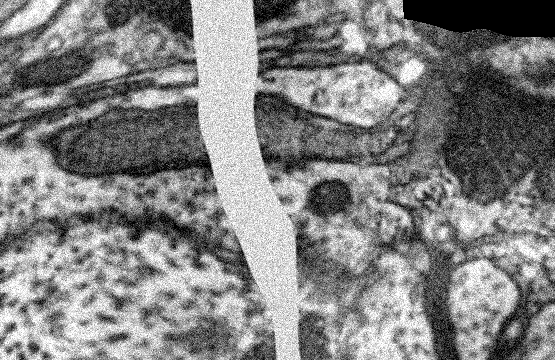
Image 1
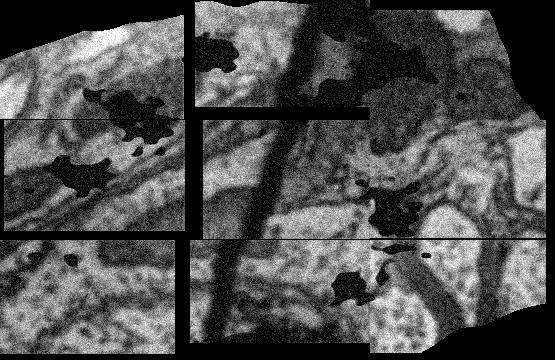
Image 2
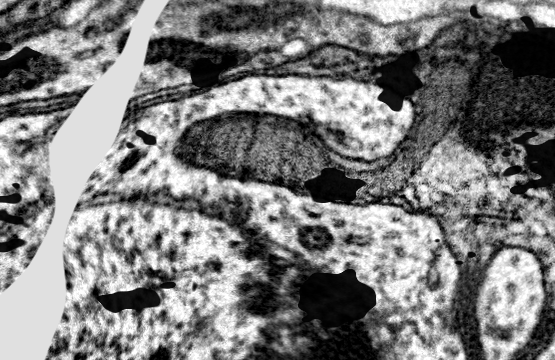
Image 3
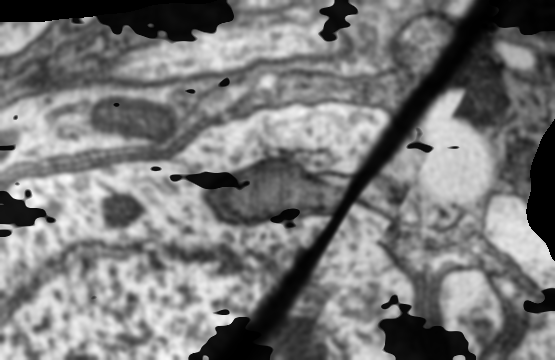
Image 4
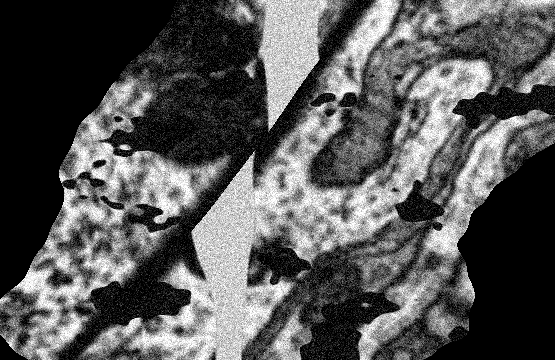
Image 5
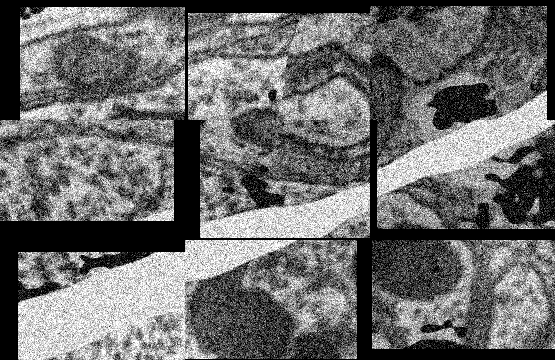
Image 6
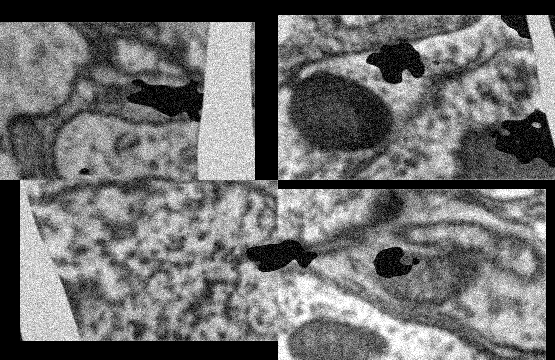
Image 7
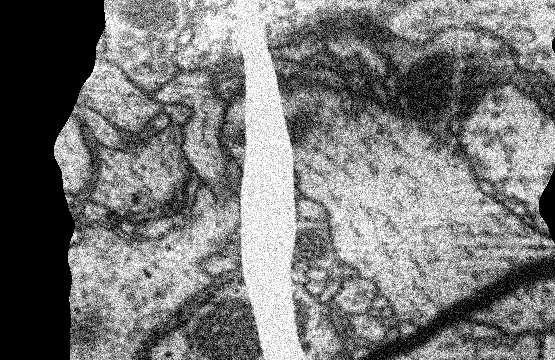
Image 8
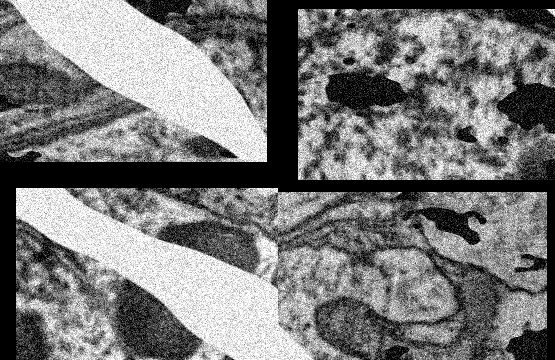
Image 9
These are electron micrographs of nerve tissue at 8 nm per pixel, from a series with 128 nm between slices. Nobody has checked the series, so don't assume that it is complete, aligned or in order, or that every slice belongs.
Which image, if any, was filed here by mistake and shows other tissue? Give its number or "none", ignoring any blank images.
8

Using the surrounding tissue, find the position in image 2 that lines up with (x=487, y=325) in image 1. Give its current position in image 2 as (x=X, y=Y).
(x=454, y=269)

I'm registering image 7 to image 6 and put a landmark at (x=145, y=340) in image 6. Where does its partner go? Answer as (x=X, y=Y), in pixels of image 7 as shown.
(x=163, y=303)

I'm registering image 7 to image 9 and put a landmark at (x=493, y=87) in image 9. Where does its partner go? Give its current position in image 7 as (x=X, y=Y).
(x=83, y=236)

